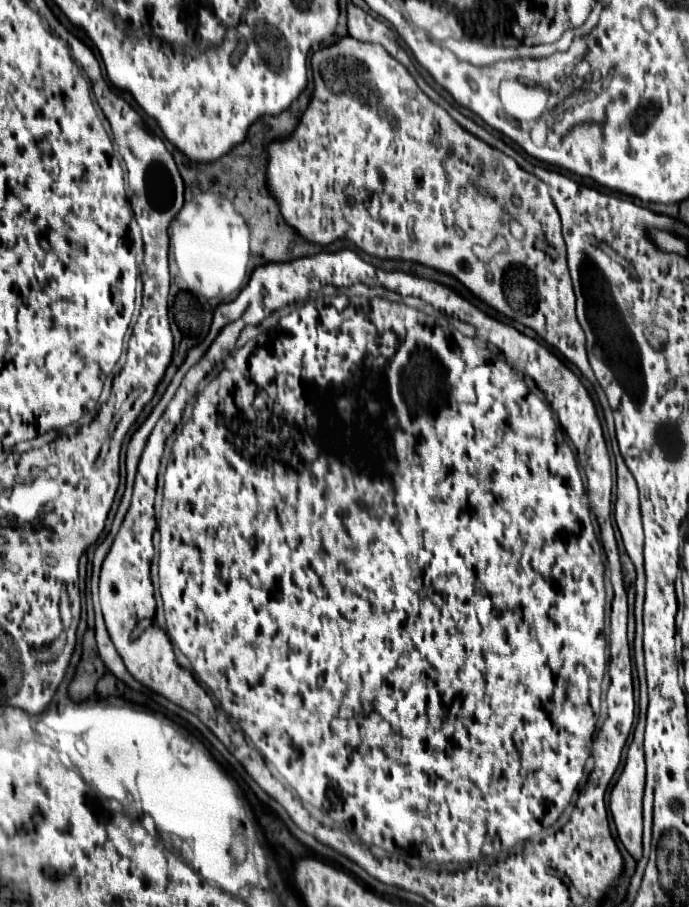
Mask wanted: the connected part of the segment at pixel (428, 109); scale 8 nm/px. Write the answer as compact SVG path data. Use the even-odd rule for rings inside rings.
M344 37L332 47L314 53L312 71L314 97L292 137L284 143L272 143L268 165L268 185L272 195L278 199L280 211L284 213L288 225L298 229L304 239L320 245L328 245L334 239L346 237L368 255L380 255L386 259L410 259L458 277L476 297L486 301L490 307L506 313L526 327L532 327L546 343L552 343L582 371L582 375L594 385L598 397L604 401L604 391L596 381L586 357L584 331L576 316L576 297L566 265L561 220L544 181L532 173L526 173L510 157L504 157L504 153L492 149L488 143L456 125L456 121L452 121L452 117L448 117L440 105L428 101L428 97L420 93L414 77L396 59L392 59L382 45ZM486 183L494 183L492 195L498 193L496 197L504 195L506 199L504 207L510 213L508 235L512 237L512 243L502 233L494 235L488 245L478 245L466 239L470 237L466 235L468 227L476 223L476 215L472 215L476 213L476 205L460 205L462 191L466 187L478 187ZM504 183L508 193L502 191ZM408 193L414 195L414 203L408 203ZM475 253L490 255L490 261L484 263ZM516 265L520 267L520 273L514 269Z

